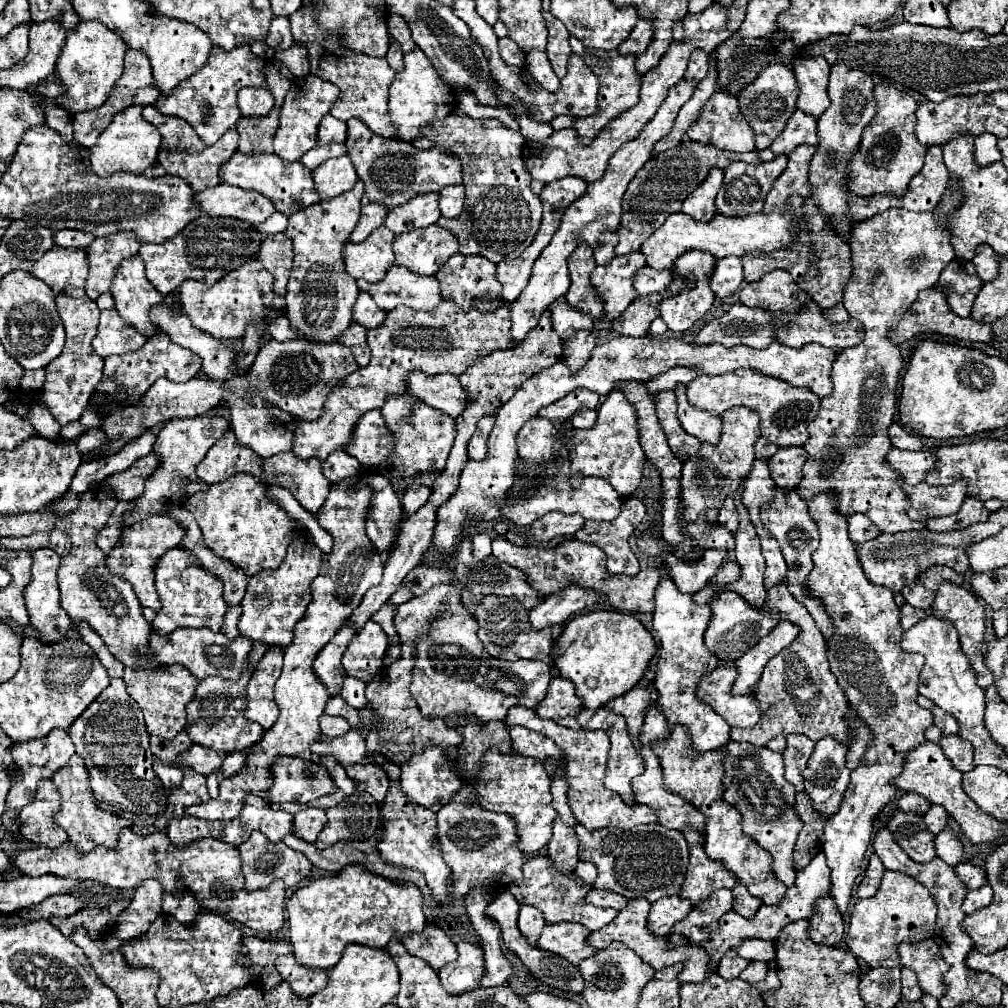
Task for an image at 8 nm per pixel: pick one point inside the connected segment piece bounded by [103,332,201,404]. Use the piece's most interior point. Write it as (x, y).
(136, 371)

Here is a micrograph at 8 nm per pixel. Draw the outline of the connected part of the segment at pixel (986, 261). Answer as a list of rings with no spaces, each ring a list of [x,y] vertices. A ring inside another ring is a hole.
[[[981,244],[977,248],[977,254],[973,258],[973,264],[977,268],[977,274],[983,282],[989,282],[993,278],[997,278],[997,268],[999,268],[999,260],[1001,256],[995,254],[995,250],[989,244]]]

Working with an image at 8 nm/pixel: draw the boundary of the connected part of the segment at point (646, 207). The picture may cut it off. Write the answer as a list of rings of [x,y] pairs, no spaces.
[[[681,142],[679,146],[655,156],[649,160],[629,182],[629,188],[623,198],[623,216],[619,224],[619,244],[615,246],[615,254],[629,254],[641,248],[641,244],[665,222],[665,218],[673,212],[681,210],[683,200],[697,188],[699,182],[705,180],[709,168],[727,168],[731,162],[745,160],[749,164],[757,164],[759,158],[755,152],[739,154],[739,152],[725,152],[717,150],[715,146],[703,144],[703,142]]]

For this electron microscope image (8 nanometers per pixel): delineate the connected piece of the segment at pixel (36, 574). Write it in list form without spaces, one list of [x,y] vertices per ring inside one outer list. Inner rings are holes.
[[[39,548],[33,554],[33,566],[31,566],[31,582],[25,586],[25,606],[31,618],[31,626],[39,632],[39,638],[49,644],[57,644],[65,640],[65,634],[73,628],[73,620],[59,602],[59,584],[57,584],[57,568],[59,568],[59,554],[49,548]]]

